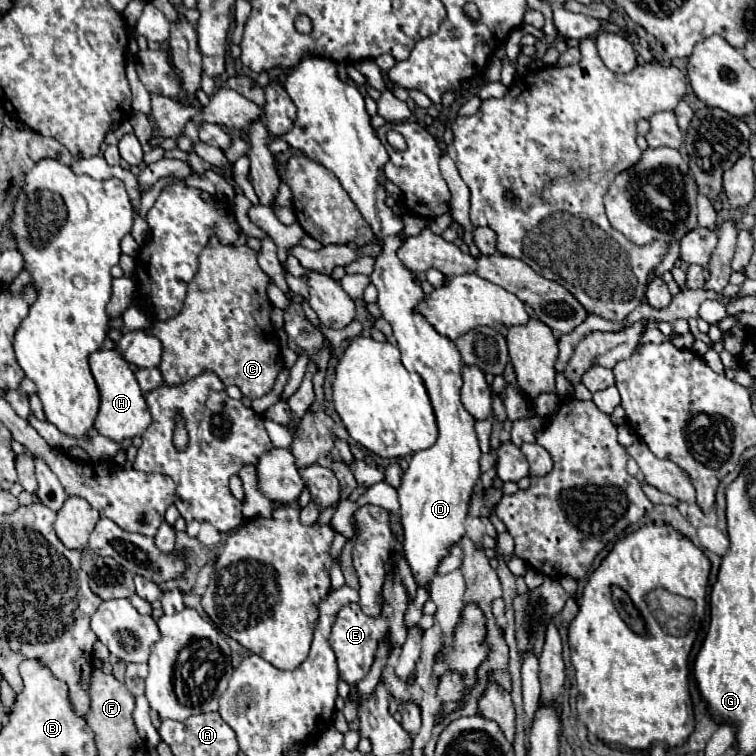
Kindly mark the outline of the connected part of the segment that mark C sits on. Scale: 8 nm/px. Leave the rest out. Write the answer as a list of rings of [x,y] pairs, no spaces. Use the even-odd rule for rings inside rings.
[[[211,241],[199,257],[199,273],[189,285],[181,313],[155,323],[151,329],[163,345],[159,363],[163,385],[175,387],[203,369],[211,369],[225,385],[237,385],[249,399],[267,395],[283,369],[279,339],[269,319],[267,283],[269,277],[261,271],[255,251],[247,245],[233,247]]]

